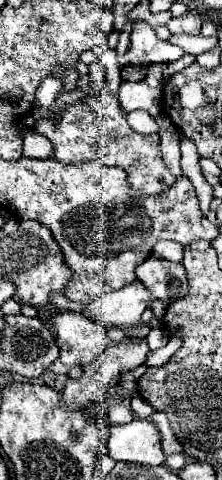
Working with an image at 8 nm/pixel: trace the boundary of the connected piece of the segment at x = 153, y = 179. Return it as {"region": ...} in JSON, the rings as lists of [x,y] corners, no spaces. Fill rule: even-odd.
{"region":[[[89,95],[79,103],[67,105],[51,119],[39,119],[33,127],[53,143],[53,157],[61,163],[87,163],[101,159],[107,166],[123,167],[129,175],[129,185],[145,195],[159,195],[175,183],[175,177],[161,159],[159,135],[137,135],[125,121],[125,113],[115,95]]]}

